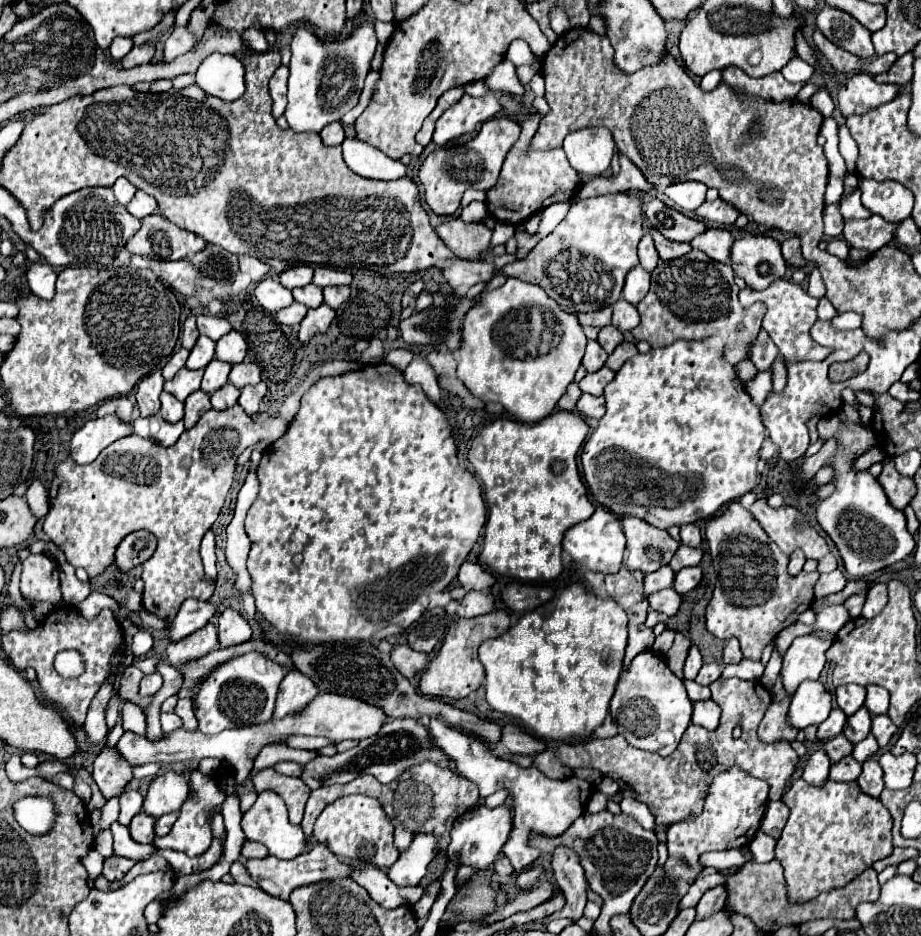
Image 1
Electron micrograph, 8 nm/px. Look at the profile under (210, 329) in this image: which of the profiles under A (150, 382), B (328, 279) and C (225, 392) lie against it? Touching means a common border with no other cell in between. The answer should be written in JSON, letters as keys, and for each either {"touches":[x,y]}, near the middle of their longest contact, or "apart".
{"A":"apart","B":"apart","C":"apart"}

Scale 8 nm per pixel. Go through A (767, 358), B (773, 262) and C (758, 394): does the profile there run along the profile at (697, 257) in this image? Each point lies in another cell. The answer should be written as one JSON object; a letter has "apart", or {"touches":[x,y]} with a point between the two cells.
{"A":{"touches":[751,344]},"B":{"touches":[732,269]},"C":"apart"}

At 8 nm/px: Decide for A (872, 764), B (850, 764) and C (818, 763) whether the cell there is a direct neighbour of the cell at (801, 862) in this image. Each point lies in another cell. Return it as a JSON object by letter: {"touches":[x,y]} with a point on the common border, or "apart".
{"A":{"touches":[863,791]},"B":{"touches":[841,781]},"C":{"touches":[811,784]}}

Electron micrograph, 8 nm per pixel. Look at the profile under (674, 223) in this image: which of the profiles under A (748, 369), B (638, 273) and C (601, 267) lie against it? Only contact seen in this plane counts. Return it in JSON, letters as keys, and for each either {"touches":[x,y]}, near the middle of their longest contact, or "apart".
{"A":"apart","B":"apart","C":{"touches":[644,216]}}

